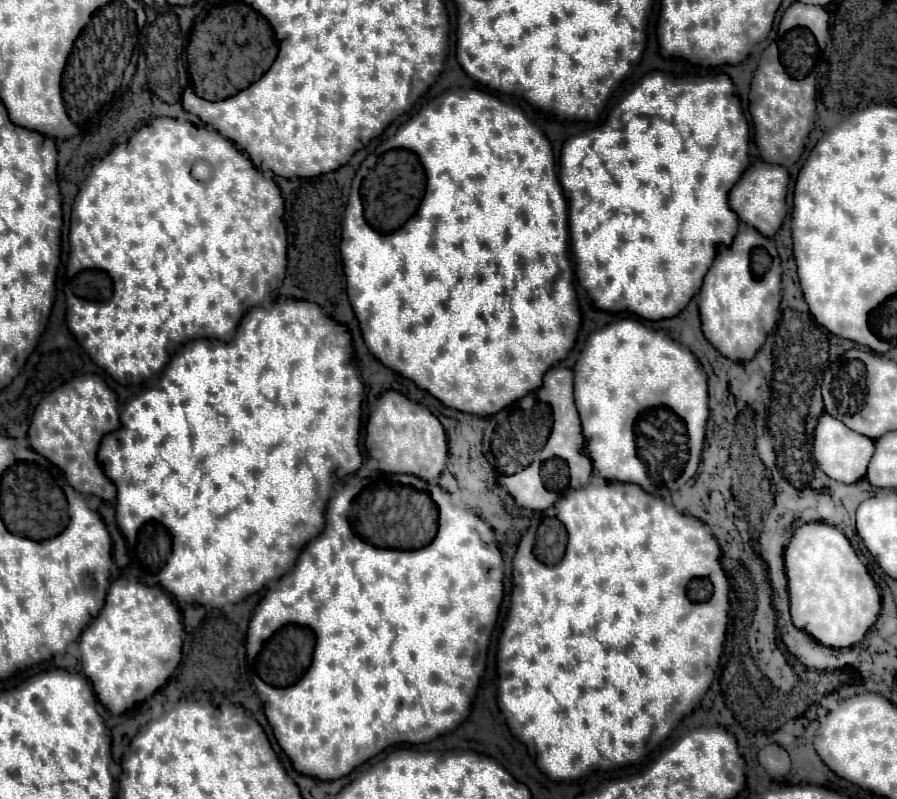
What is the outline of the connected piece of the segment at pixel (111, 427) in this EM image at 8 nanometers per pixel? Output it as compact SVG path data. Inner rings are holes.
M84 374L72 380L67 377L65 386L51 391L36 406L36 412L28 428L28 440L34 452L38 452L64 472L66 482L76 492L92 494L104 502L112 502L116 498L116 488L98 466L96 450L100 446L100 440L107 434L113 433L118 426L120 420L114 392L106 386L106 382L100 376Z

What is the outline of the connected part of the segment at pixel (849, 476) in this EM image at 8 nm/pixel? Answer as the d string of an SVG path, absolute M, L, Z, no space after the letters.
M824 414L818 420L818 428L814 430L814 460L828 478L842 484L854 484L862 480L872 454L874 454L874 440L848 430L840 420L834 420L828 414Z

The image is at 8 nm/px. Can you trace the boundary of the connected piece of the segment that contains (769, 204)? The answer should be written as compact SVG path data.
M756 162L752 168L748 168L738 184L730 190L728 204L730 210L748 226L754 226L762 232L762 236L774 236L776 230L782 226L782 220L786 216L786 188L788 188L788 172L782 166Z

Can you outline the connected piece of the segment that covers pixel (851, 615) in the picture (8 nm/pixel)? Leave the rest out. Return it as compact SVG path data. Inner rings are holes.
M812 522L798 528L784 550L784 566L788 576L790 616L798 630L806 632L818 644L828 648L850 648L864 638L880 612L880 592L870 578L866 566L854 554L848 538L838 528L824 522Z

